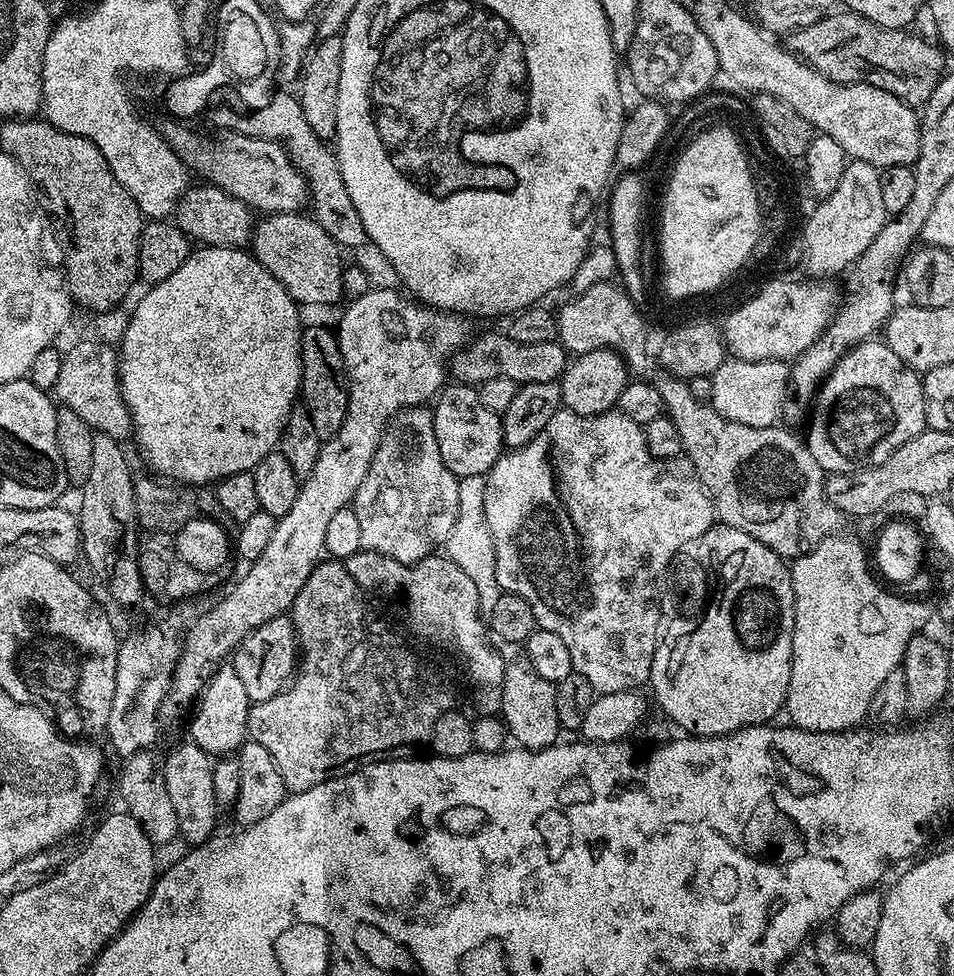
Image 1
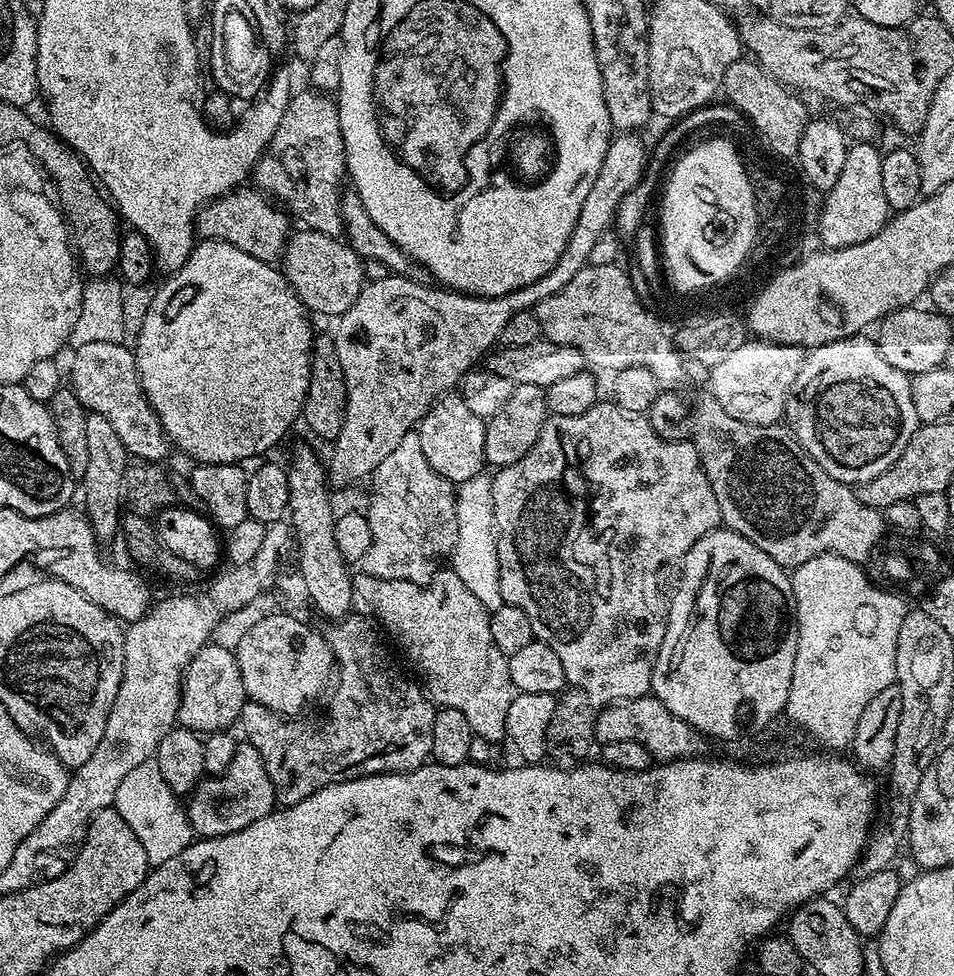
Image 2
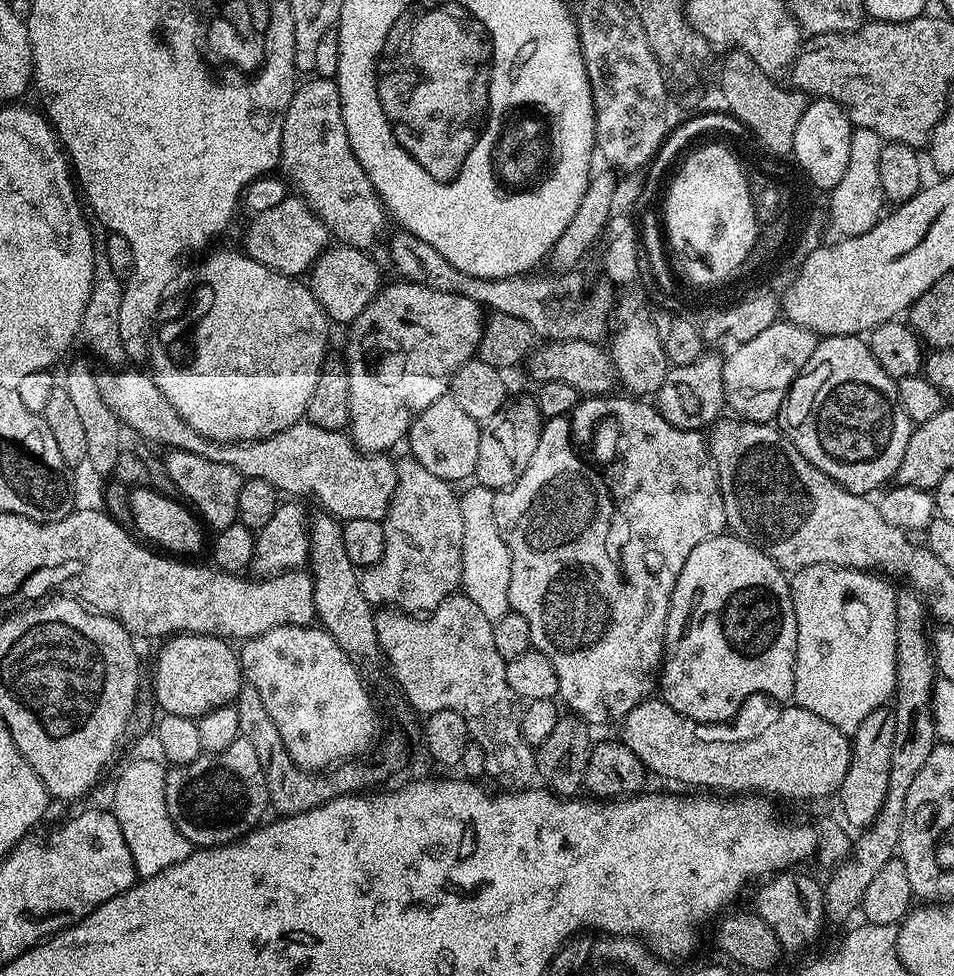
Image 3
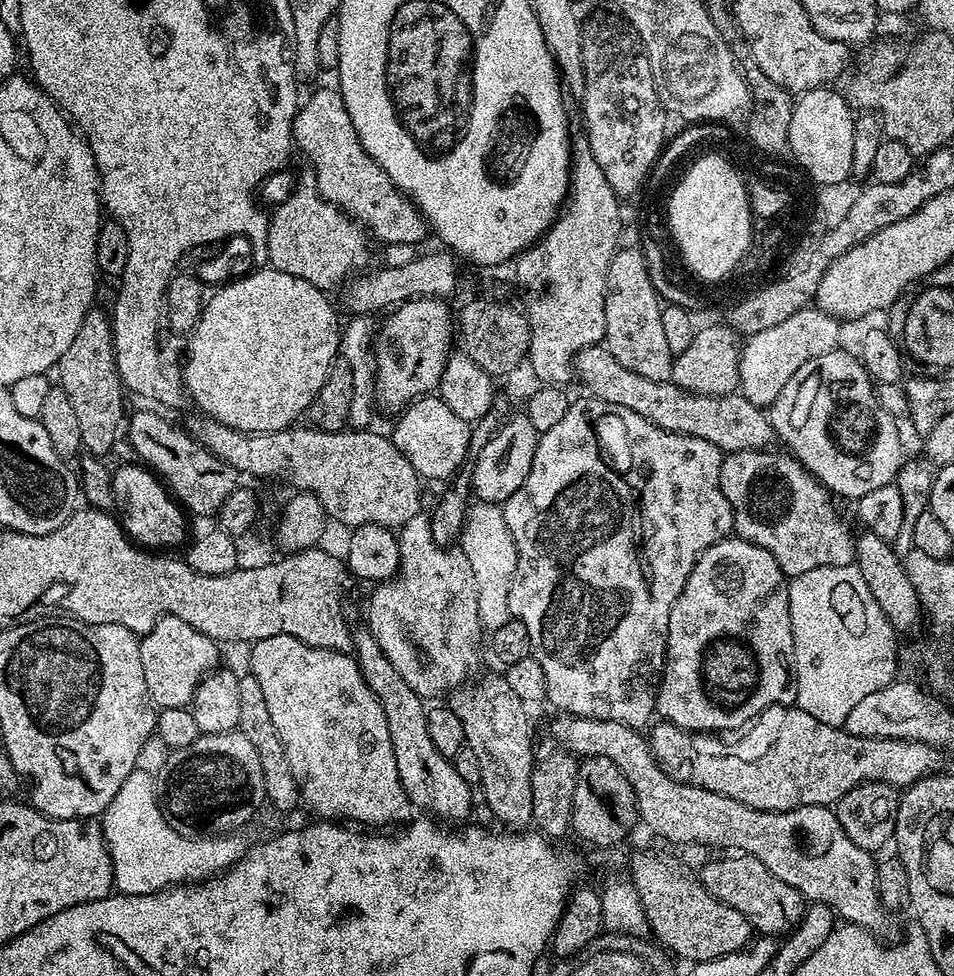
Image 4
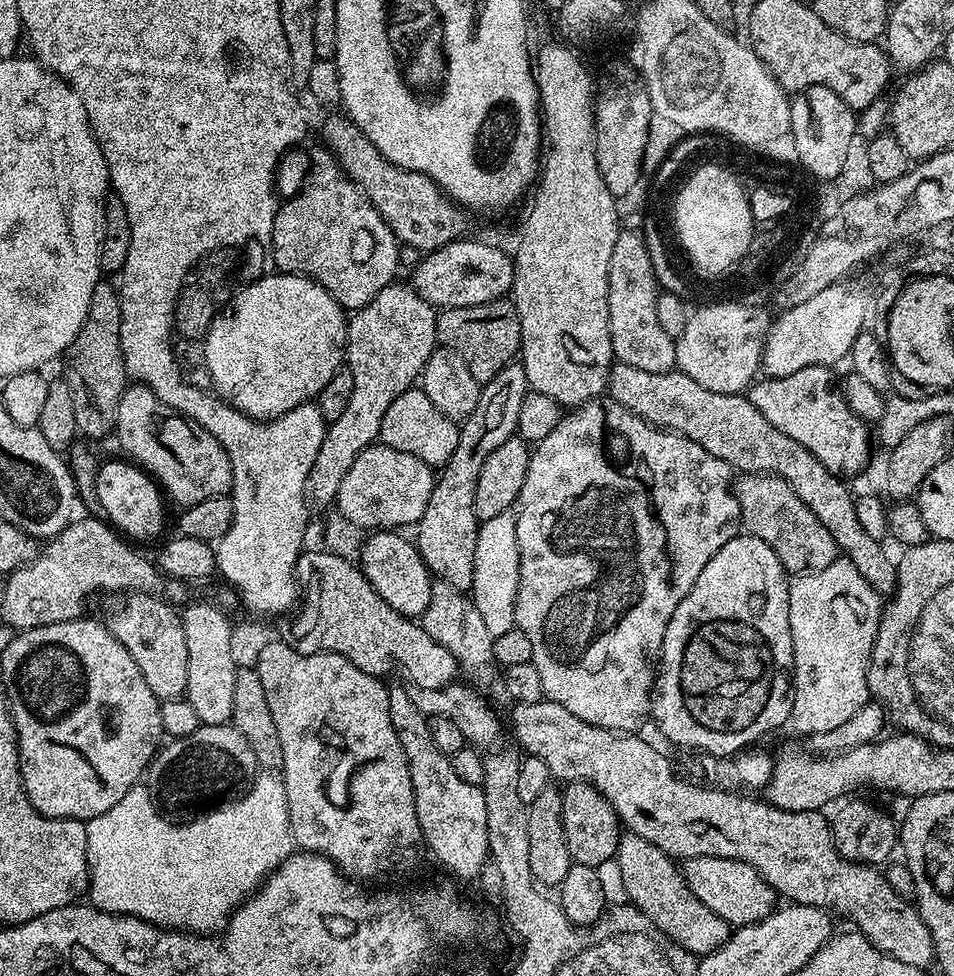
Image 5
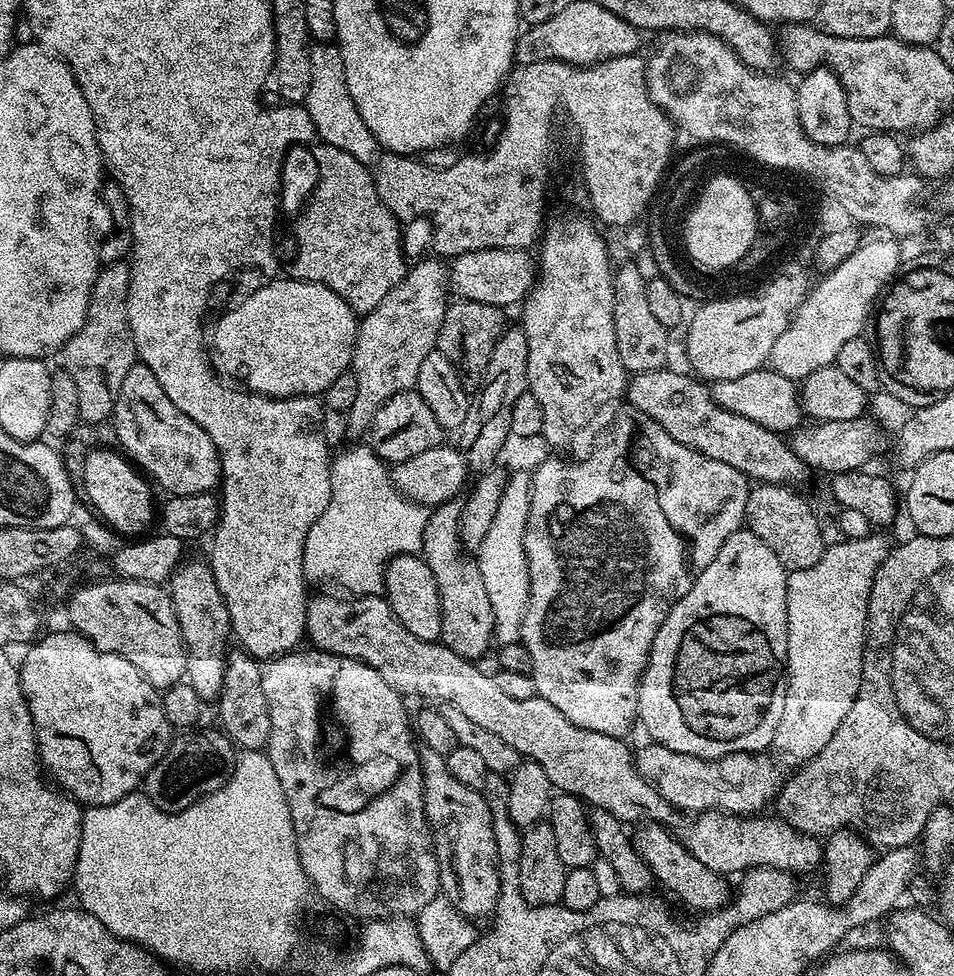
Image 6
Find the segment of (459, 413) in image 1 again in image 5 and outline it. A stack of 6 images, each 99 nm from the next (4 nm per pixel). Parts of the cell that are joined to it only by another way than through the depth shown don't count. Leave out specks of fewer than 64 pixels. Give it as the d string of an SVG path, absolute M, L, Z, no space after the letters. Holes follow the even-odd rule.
M413 386L390 402L390 410L386 410L382 418L379 443L406 454L414 454L414 458L422 458L422 462L427 464L443 466L458 446L459 433L460 424L446 418L446 414L442 414L442 410L438 410L438 406L426 398L423 387Z

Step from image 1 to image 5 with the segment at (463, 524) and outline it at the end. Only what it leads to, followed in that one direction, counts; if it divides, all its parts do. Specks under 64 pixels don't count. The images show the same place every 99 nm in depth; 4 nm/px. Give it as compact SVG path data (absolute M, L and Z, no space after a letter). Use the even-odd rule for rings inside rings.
M511 511L498 514L498 518L483 521L478 534L476 547L476 573L471 591L476 592L474 603L478 614L482 614L482 622L486 622L486 630L495 638L498 634L506 634L506 630L516 627L516 599L518 598L518 578L520 577L520 555L518 554L518 534L516 533L516 517Z

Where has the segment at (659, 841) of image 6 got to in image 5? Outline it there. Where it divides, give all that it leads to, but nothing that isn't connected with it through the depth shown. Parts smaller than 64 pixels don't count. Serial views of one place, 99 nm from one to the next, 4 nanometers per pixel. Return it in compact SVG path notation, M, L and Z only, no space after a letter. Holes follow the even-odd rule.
M699 856L683 861L682 873L686 886L694 890L694 898L702 902L702 906L710 906L718 918L725 920L730 926L753 924L778 907L778 894L746 862L738 862L734 858L714 858L713 856Z

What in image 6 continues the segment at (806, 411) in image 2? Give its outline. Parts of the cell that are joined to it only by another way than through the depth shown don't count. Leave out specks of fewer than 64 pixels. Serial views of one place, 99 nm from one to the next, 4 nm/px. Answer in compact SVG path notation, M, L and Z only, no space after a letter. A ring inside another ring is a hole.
M765 366L757 372L742 374L742 378L717 380L711 385L711 390L718 406L734 414L742 414L742 418L750 418L750 422L758 422L771 432L788 434L802 424L802 401L797 385L790 378L773 372L771 367Z

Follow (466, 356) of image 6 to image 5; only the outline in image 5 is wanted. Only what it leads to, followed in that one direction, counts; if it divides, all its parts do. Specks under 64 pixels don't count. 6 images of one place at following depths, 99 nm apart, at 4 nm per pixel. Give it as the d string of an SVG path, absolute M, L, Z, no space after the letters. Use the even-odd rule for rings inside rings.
M508 298L482 302L478 306L443 309L436 317L436 339L443 347L462 354L462 362L470 366L470 374L483 386L498 370L517 359L520 350L518 310Z

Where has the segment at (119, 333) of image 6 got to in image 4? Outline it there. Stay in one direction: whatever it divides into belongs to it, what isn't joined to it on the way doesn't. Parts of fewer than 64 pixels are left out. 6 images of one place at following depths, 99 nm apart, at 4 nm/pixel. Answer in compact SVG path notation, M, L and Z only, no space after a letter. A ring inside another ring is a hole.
M89 310L86 314L86 318L82 322L82 326L78 326L78 334L74 334L74 342L70 342L69 348L66 349L66 354L62 354L60 363L58 365L58 373L60 372L60 380L58 380L59 387L66 390L66 398L70 398L71 404L74 406L74 411L78 417L78 427L82 429L82 442L84 443L83 451L93 456L101 458L107 457L107 452L111 450L116 444L116 431L121 431L122 425L126 420L126 412L124 416L124 396L126 397L126 389L123 384L120 383L120 376L116 372L116 359L114 358L114 342L112 341L112 321L109 313L96 312L97 310Z

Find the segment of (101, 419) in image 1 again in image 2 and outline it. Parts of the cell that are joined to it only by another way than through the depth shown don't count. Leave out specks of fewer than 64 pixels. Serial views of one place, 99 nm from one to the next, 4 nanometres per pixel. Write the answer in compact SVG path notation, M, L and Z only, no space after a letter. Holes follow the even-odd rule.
M93 342L75 349L71 354L70 387L78 402L82 402L88 412L102 414L102 418L112 423L118 438L122 438L122 446L129 457L164 462L168 456L170 441L140 385L135 351L124 342Z

